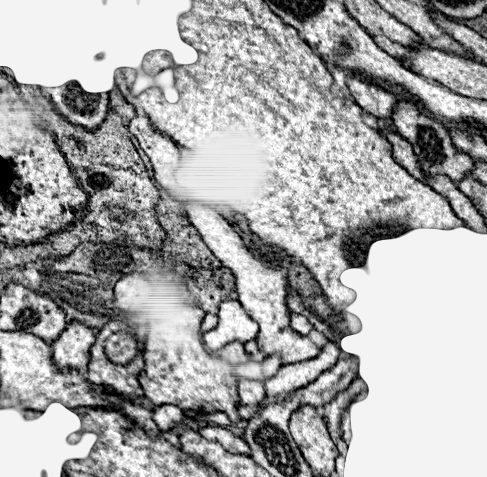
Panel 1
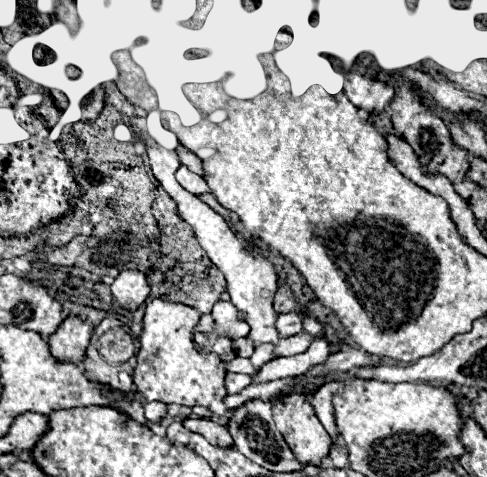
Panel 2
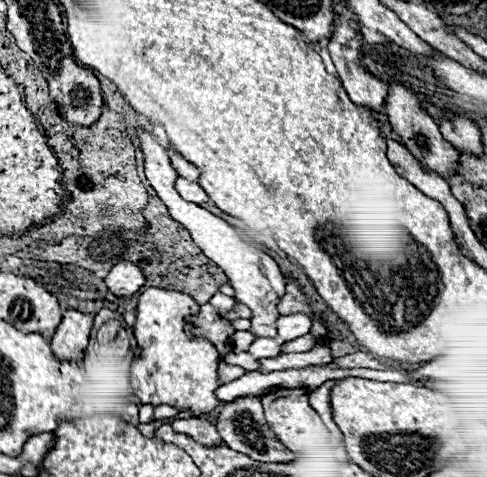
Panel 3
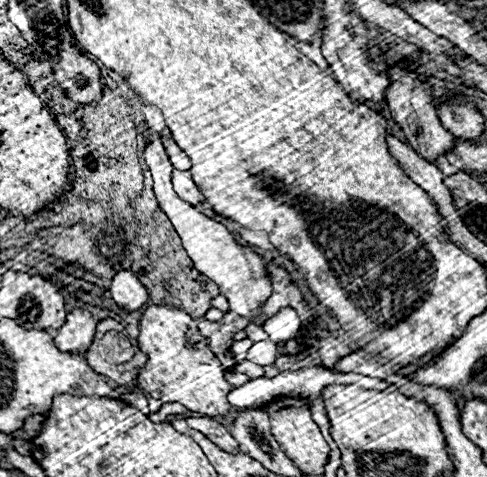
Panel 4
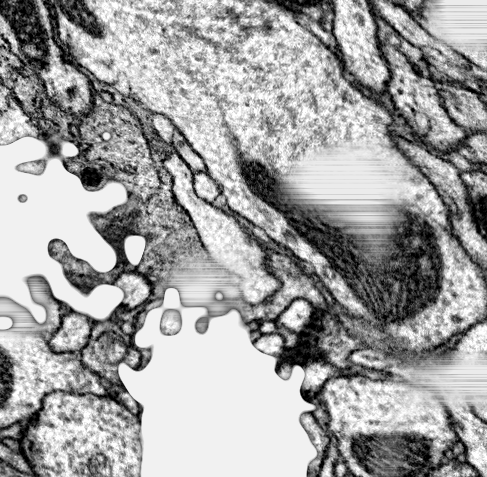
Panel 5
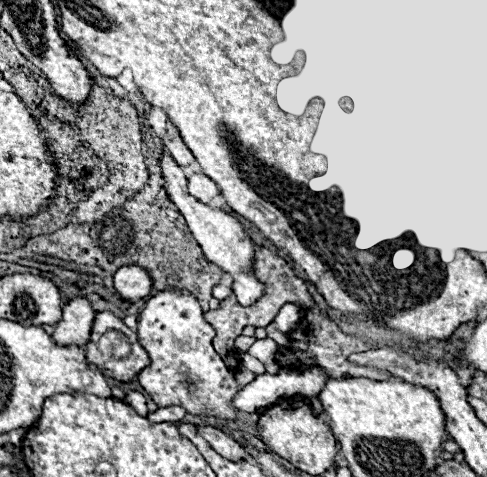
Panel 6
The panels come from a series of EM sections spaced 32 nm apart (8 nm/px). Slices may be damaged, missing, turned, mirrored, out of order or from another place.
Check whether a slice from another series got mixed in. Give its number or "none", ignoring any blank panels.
none

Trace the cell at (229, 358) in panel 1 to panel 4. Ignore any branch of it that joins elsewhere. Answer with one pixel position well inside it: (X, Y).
(219, 335)

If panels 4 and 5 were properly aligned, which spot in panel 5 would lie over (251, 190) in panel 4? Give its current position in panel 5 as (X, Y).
(247, 186)

